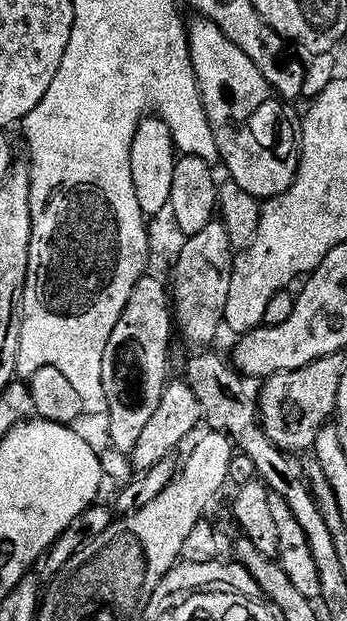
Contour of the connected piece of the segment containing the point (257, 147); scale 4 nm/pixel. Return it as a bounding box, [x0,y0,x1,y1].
[187,16,300,200]

